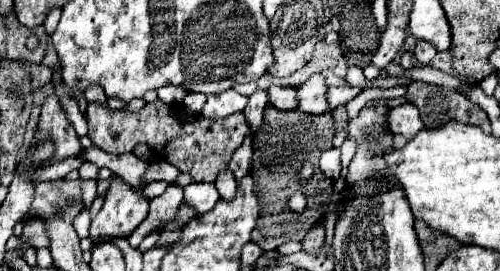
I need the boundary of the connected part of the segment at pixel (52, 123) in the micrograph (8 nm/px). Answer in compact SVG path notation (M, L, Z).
M51 95L45 99L45 103L41 107L39 127L35 131L31 145L39 145L39 141L43 141L43 137L51 137L51 141L55 141L55 157L51 157L51 163L67 159L67 157L75 157L81 151L79 137L77 137L73 125L67 121L57 95Z

